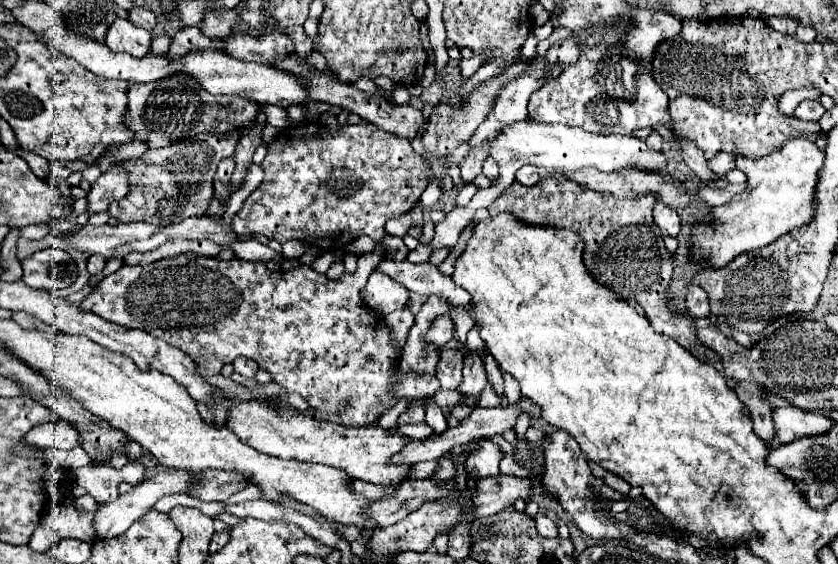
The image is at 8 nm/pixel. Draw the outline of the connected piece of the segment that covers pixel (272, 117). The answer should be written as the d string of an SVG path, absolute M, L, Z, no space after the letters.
M257 105L259 113L263 113L267 117L267 123L277 127L277 129L285 129L287 127L287 115L283 111L283 107L261 107Z

